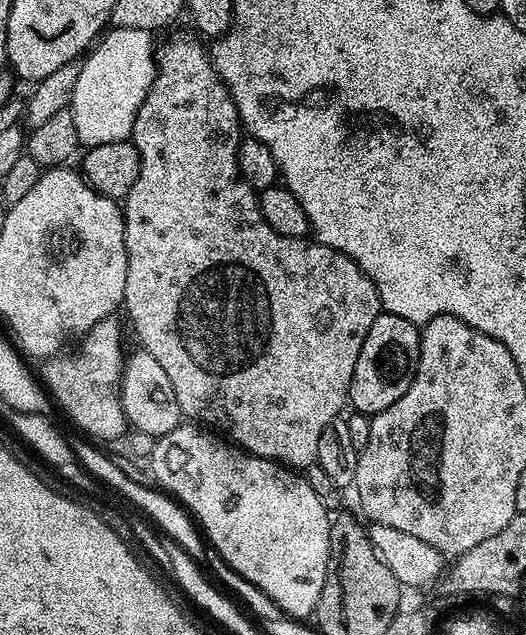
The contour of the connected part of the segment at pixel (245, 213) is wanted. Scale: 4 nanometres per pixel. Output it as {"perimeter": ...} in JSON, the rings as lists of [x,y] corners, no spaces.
{"perimeter":[[[174,36],[163,44],[161,41],[156,48],[154,81],[140,110],[134,115],[132,142],[140,154],[140,174],[121,205],[124,246],[128,254],[128,278],[124,282],[122,303],[127,316],[125,319],[128,324],[130,319],[130,324],[142,343],[139,344],[141,351],[152,354],[152,358],[160,362],[164,374],[168,374],[168,382],[172,382],[172,390],[176,390],[176,402],[180,402],[183,417],[211,429],[219,428],[214,430],[252,456],[275,460],[291,470],[304,470],[317,461],[320,434],[324,434],[324,426],[339,419],[341,412],[338,411],[347,407],[352,374],[356,370],[356,358],[360,358],[360,346],[364,346],[364,338],[368,330],[372,330],[372,322],[376,322],[382,311],[382,303],[372,278],[368,278],[368,274],[364,274],[364,270],[360,270],[354,260],[348,259],[334,248],[309,239],[297,240],[284,234],[276,234],[276,230],[272,230],[272,226],[262,220],[258,192],[242,177],[242,172],[238,169],[238,144],[243,135],[244,129],[238,119],[236,102],[220,74],[214,69],[209,51],[205,47],[201,48],[190,36]]]}

